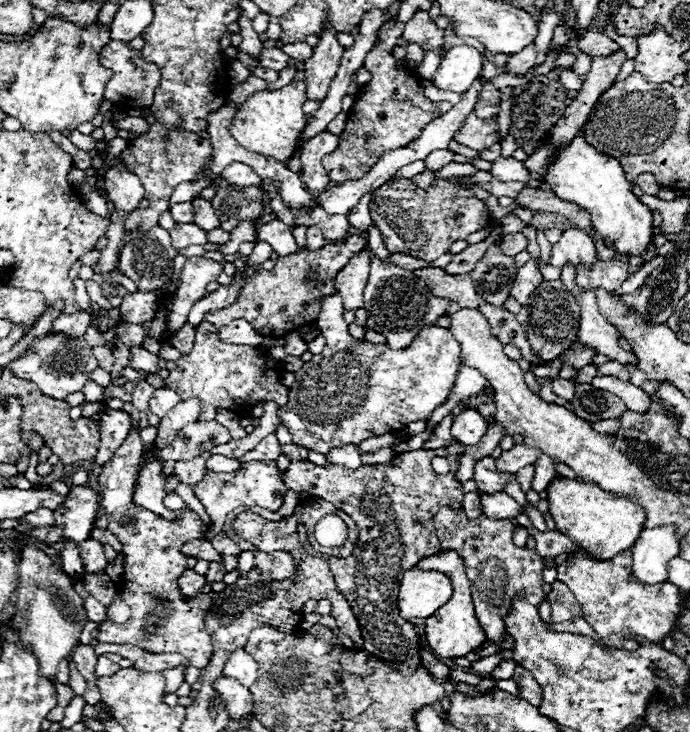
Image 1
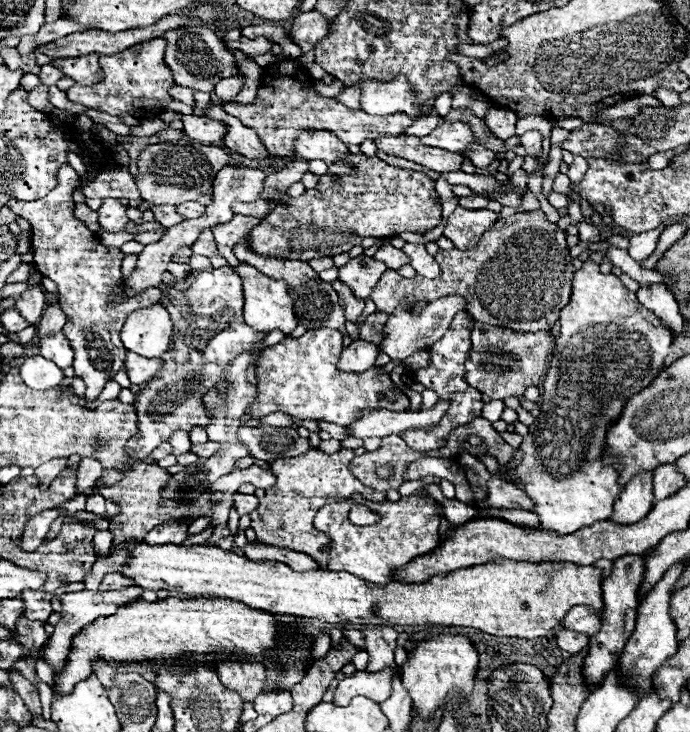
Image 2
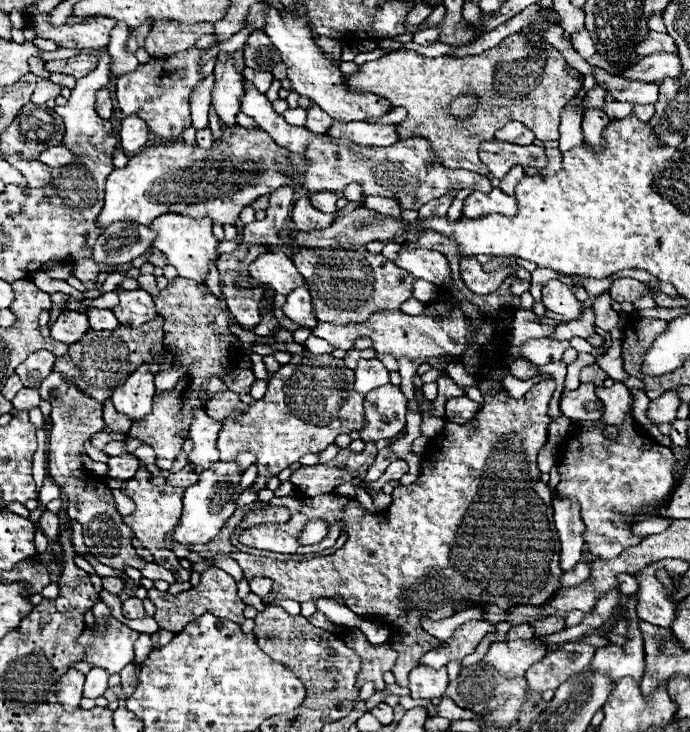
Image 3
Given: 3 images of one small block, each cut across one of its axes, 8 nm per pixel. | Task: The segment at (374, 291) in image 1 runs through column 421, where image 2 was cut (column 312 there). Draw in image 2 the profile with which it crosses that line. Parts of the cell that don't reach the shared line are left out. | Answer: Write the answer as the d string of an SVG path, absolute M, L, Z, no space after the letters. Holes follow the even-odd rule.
M310 280L302 286L290 288L288 294L294 300L294 316L308 330L328 326L346 334L344 310L338 304L338 294L330 282Z

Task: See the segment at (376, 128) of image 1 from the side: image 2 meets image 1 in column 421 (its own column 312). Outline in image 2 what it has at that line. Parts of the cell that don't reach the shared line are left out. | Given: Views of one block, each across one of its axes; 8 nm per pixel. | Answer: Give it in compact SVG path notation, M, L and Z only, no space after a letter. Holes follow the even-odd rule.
M280 60L270 64L262 72L262 82L256 90L256 100L252 104L226 104L224 112L236 116L244 126L254 128L268 148L272 158L296 158L294 140L300 132L328 130L336 134L346 144L362 144L378 136L402 136L404 130L412 124L408 114L388 114L386 118L372 118L364 110L350 110L336 98L326 98L316 94L314 86L304 80L304 66L296 60Z

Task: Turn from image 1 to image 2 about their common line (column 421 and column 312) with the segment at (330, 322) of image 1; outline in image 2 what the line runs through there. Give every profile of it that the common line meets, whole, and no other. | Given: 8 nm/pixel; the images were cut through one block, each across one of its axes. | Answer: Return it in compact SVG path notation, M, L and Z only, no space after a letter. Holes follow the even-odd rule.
M330 328L308 330L302 338L286 336L280 344L264 348L256 370L258 396L246 412L252 414L252 418L284 412L300 420L324 420L338 426L350 426L362 410L408 410L408 396L394 386L390 374L386 374L382 366L374 366L362 374L348 374L338 368L340 352L342 334Z

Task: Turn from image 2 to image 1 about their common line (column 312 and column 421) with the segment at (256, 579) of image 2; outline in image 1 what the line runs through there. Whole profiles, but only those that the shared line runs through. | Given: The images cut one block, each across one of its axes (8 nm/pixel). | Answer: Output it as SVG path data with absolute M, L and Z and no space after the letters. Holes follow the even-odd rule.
M406 570L398 592L398 610L406 620L428 618L452 596L450 578L442 572Z

